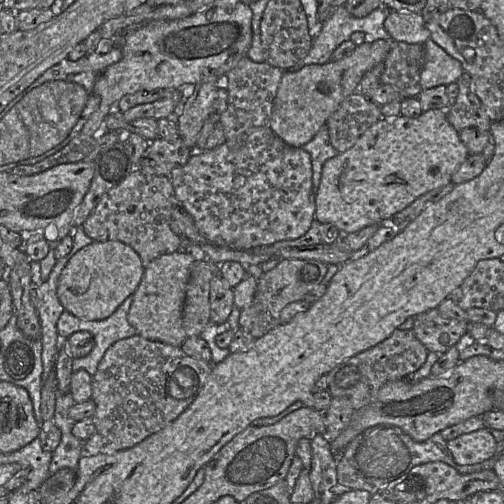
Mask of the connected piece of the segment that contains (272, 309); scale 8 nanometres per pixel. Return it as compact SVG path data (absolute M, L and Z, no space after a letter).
M281 260L277 267L263 273L259 279L250 306L241 309L239 325L255 339L261 338L280 322L281 311L290 303L301 301L305 295L323 282L328 265L318 260Z

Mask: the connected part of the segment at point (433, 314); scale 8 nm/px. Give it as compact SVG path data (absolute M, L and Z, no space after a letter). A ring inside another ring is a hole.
M437 308L415 316L413 331L418 340L429 352L444 354L456 345L467 332L468 321L458 321L441 316Z

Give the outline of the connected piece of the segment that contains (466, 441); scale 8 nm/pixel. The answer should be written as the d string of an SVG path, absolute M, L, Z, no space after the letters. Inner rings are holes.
M488 428L465 433L447 441L456 463L460 465L479 464L496 455L497 442Z

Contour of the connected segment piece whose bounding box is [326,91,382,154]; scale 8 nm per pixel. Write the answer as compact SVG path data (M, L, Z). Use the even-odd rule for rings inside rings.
M359 91L354 92L327 120L331 145L339 154L347 151L381 118L379 105Z

